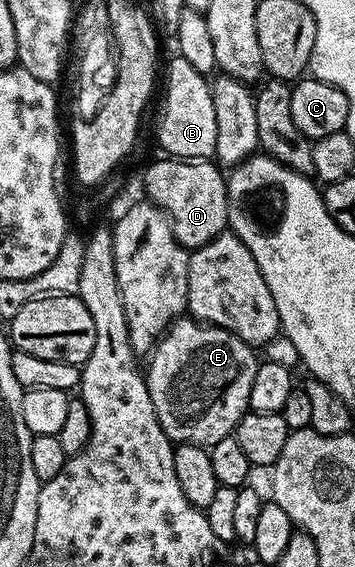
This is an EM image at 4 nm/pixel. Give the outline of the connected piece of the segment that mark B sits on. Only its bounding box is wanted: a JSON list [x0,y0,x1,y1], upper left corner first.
[157,56,215,160]

